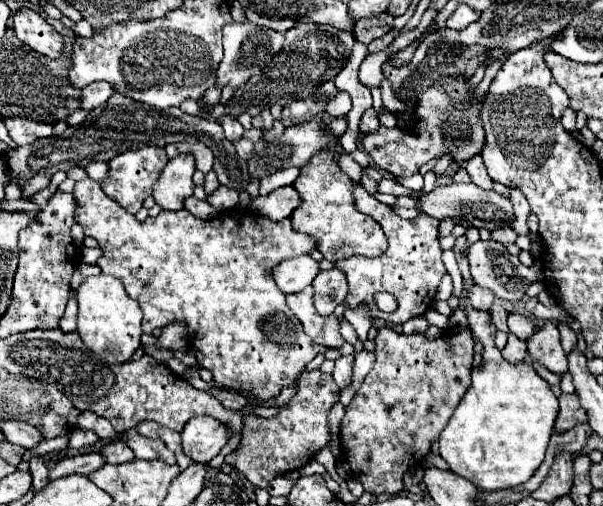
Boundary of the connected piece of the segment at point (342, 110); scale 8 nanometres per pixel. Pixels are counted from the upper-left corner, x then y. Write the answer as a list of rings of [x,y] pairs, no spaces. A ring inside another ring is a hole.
[[[339,93],[337,97],[329,99],[327,103],[327,113],[333,117],[345,117],[351,109],[351,97],[349,93]]]

